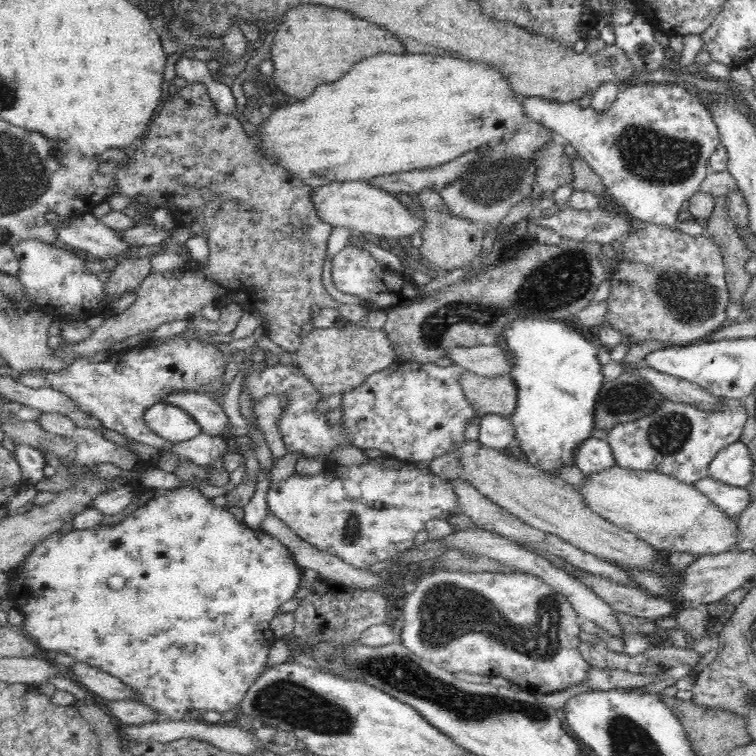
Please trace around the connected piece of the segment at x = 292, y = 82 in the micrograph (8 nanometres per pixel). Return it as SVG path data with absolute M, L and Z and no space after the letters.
M298 4L282 16L280 26L270 52L273 62L274 84L286 96L306 98L320 84L340 80L360 60L381 53L404 52L400 38L370 24L354 18L347 10L322 4Z

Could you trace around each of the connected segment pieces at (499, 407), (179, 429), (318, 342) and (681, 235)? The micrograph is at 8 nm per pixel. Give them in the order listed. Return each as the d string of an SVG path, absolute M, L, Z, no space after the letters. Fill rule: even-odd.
M466 371L462 378L460 385L464 386L464 395L472 404L472 409L476 410L478 418L494 414L509 418L514 414L516 406L518 406L518 389L510 374L487 377Z
M158 402L146 410L144 421L150 431L174 444L203 433L202 427L188 413L167 402Z
M336 322L336 326L313 329L305 336L297 353L297 367L308 377L313 388L321 395L329 397L344 394L364 384L370 375L383 371L384 368L398 361L395 349L391 347L387 332L370 332L358 328L351 322Z
M645 223L645 228L631 232L623 239L623 248L621 253L612 252L612 269L608 275L608 281L611 284L611 292L606 300L608 303L608 314L606 314L605 324L616 328L620 334L628 334L634 340L662 340L668 346L686 346L694 340L707 338L713 332L718 330L726 322L726 306L731 302L729 287L725 279L725 266L718 244L711 235L690 235L678 230L669 229L668 227L654 223Z

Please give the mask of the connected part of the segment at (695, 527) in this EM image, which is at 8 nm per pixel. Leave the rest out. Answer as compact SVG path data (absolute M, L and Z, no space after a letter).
M616 466L585 475L585 483L575 487L583 493L592 512L662 551L720 555L734 550L739 542L739 522L735 523L692 484L684 484L671 476Z

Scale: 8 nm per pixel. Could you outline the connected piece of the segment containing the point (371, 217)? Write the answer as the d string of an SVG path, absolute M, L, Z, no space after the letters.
M366 180L336 182L314 188L311 201L322 222L332 226L344 226L352 233L374 234L384 240L412 237L415 232L422 232L427 226L423 216L412 215L395 197L395 194L378 189Z

